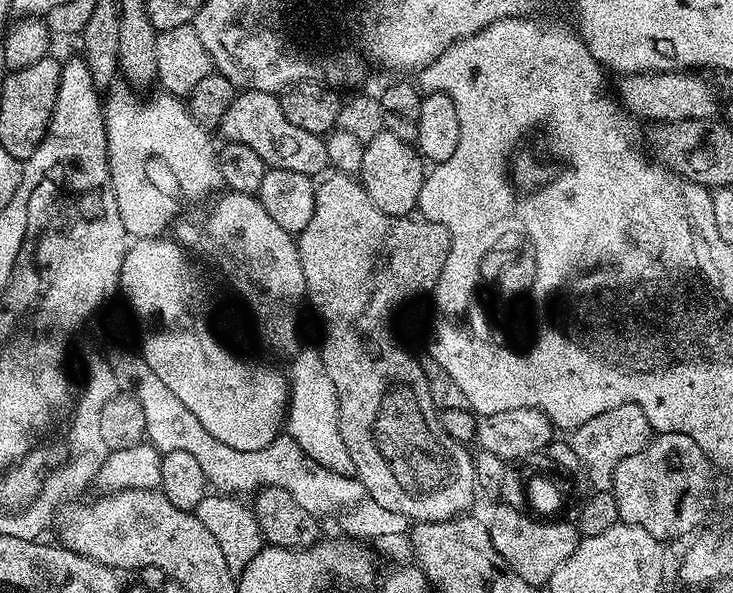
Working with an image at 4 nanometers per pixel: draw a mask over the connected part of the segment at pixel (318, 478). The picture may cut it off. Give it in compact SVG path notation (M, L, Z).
M287 434L278 436L275 443L262 450L250 452L234 450L217 440L212 440L211 446L211 456L216 460L216 468L212 468L209 485L221 484L221 489L231 490L236 494L252 494L257 488L267 486L281 488L294 498L294 502L298 502L302 510L313 514L332 512L335 508L352 510L357 504L368 499L368 491L359 480L350 476L339 476L326 470L326 466L318 466L318 462L307 456L298 446L298 442L294 442L294 438Z

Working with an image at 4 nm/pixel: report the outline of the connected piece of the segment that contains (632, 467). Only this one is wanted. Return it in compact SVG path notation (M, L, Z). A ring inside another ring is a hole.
M662 432L644 451L630 454L630 458L618 462L610 493L616 500L619 519L646 530L656 540L667 541L667 536L671 537L676 531L680 484L688 484L692 476L700 476L700 464L706 461L700 460L704 450L699 440L687 436L685 432ZM668 464L672 464L673 472Z

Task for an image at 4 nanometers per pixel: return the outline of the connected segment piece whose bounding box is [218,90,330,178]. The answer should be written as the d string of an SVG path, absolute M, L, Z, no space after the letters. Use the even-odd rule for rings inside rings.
M241 91L220 120L218 131L229 140L229 145L248 148L272 170L297 172L316 178L330 164L329 147L324 146L325 141L287 120L286 114L282 114L280 96L270 92Z

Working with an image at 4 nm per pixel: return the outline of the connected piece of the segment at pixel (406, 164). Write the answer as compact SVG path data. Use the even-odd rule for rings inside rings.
M390 131L379 132L374 138L370 138L368 144L363 145L364 153L362 154L361 168L358 173L359 183L364 185L366 194L382 214L391 216L411 217L417 211L422 194L422 186L426 175L426 164L422 159L419 151L409 141L398 138Z

